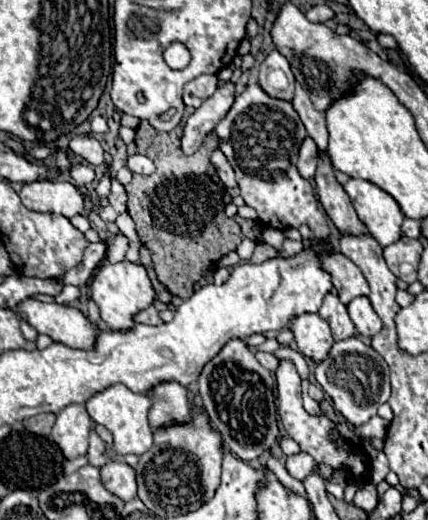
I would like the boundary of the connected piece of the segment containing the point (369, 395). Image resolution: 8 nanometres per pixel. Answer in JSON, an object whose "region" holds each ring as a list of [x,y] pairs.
{"region":[[[349,337],[343,341],[335,341],[329,355],[317,363],[315,367],[317,383],[323,391],[333,399],[333,407],[353,425],[361,425],[369,421],[381,403],[385,403],[391,395],[389,385],[389,367],[371,345],[365,345],[359,337]]]}

